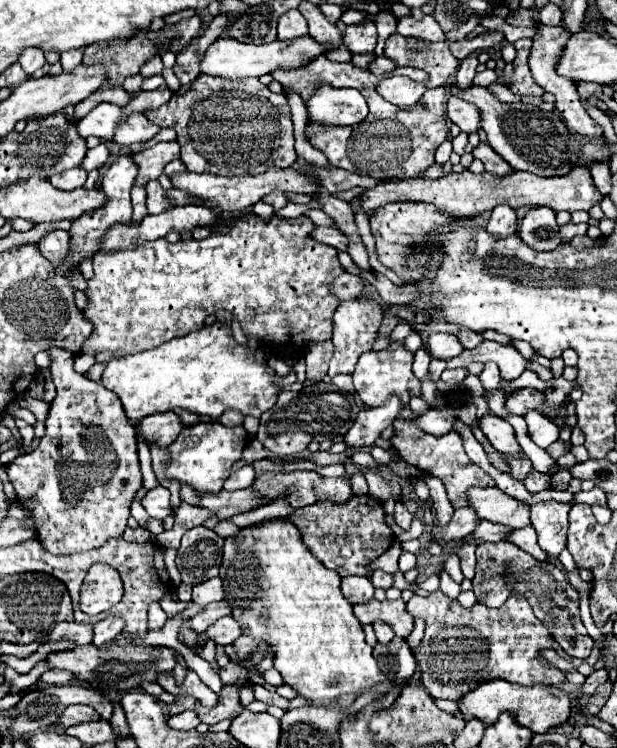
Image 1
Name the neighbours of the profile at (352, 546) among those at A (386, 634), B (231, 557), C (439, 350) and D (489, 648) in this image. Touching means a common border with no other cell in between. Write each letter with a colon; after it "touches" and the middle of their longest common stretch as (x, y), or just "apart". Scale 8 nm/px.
A: apart
B: touches (310, 550)
C: apart
D: apart

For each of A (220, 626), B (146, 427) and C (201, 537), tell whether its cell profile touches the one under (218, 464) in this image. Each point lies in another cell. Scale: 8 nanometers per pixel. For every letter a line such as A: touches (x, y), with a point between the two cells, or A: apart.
A: apart
B: touches (176, 437)
C: apart

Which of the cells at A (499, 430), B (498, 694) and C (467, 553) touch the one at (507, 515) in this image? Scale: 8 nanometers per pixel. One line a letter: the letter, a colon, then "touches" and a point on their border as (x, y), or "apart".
A: apart
B: apart
C: apart

